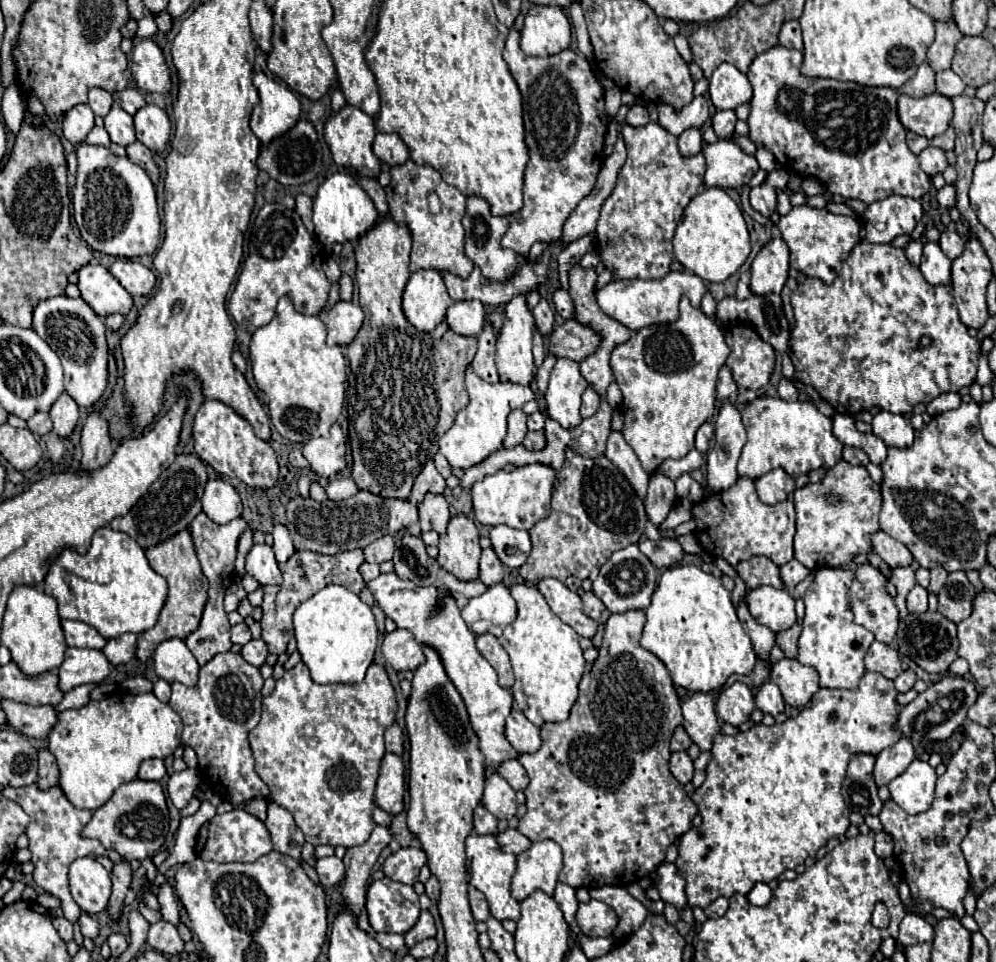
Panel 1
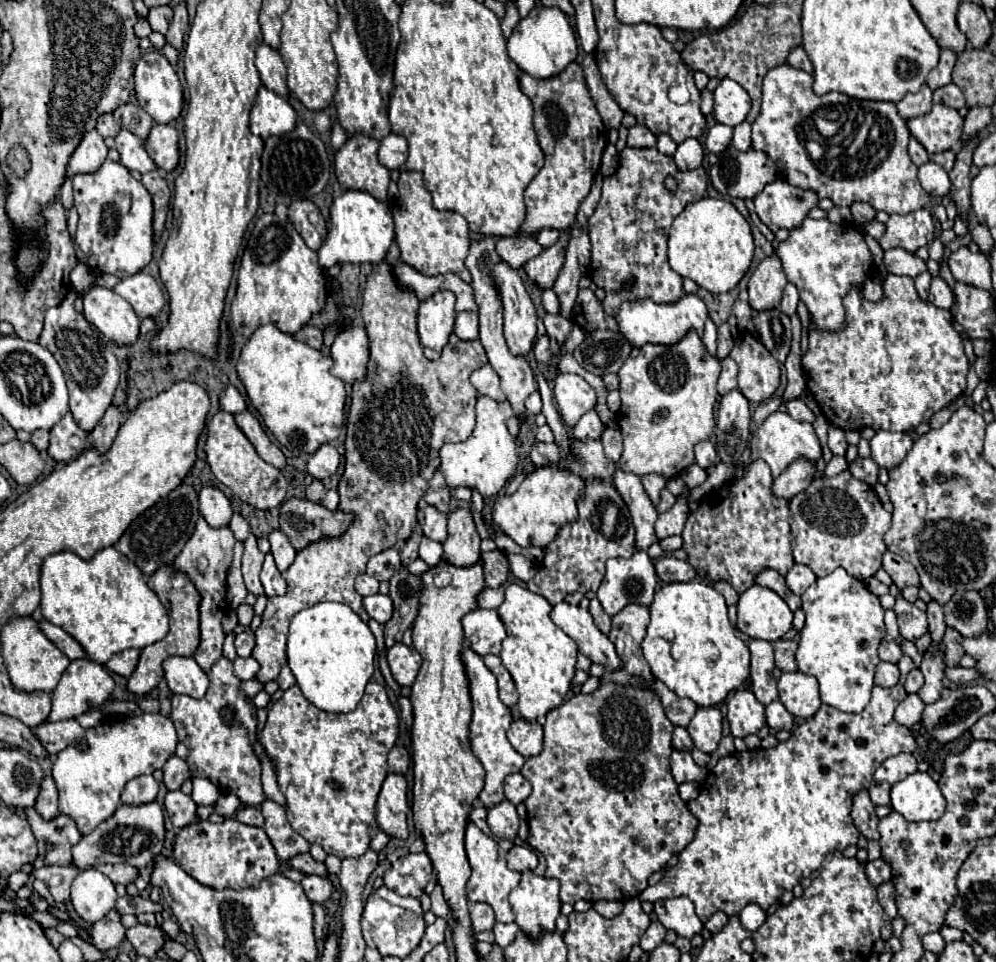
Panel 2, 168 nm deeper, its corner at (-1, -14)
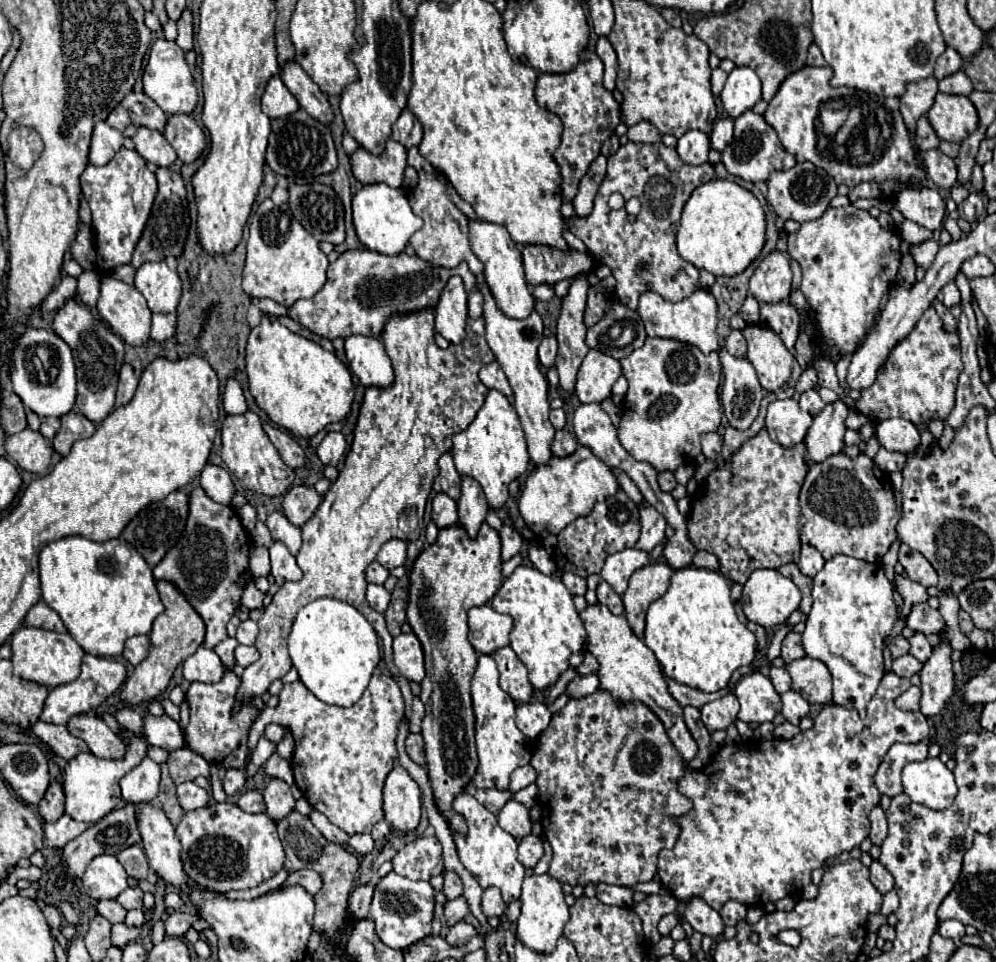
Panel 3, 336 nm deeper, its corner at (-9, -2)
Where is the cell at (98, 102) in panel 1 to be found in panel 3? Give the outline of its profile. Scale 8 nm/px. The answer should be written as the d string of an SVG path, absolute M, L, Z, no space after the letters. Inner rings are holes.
M118 105L110 115L108 115L108 119L106 119L106 123L108 125L112 125L114 129L118 129L118 131L124 131L128 125L130 125L130 117L128 117L128 111L122 107L122 105Z

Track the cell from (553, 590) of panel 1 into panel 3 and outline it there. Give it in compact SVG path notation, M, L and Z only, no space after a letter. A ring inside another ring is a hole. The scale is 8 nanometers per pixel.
M598 603L598 605L586 607L580 613L580 619L582 619L586 633L588 633L588 651L598 659L598 665L600 665L600 669L596 673L600 679L600 689L608 691L616 703L640 701L646 707L650 707L656 713L656 717L662 721L670 741L680 751L684 761L688 763L690 759L694 759L694 755L698 753L698 745L692 739L692 735L684 723L682 707L670 695L668 685L666 685L666 677L662 673L662 667L660 667L656 655L644 645L644 641L640 641L634 635L626 617L624 615L612 615L606 605Z

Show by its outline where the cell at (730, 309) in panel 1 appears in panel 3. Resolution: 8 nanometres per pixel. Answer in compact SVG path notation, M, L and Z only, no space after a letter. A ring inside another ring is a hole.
M762 303L760 305L760 323L778 333L786 349L796 355L794 343L798 337L798 313L790 303Z

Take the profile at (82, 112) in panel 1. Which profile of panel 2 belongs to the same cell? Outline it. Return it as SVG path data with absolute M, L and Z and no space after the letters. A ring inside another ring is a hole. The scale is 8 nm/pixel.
M94 129L94 131L84 135L84 139L76 147L76 151L70 155L68 171L72 175L76 175L76 173L94 173L104 163L106 153L108 153L108 147L104 145L102 135L98 135L98 131Z

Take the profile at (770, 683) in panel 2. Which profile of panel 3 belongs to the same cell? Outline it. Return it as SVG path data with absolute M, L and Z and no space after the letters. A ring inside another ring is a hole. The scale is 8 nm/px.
M772 667L770 669L770 681L772 681L772 685L774 685L774 689L782 695L782 693L786 693L788 689L790 689L790 683L792 683L792 679L790 679L790 675L788 675L788 671L784 669L784 667Z

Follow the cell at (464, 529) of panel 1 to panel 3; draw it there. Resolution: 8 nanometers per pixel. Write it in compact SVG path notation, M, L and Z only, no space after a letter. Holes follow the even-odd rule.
M464 475L462 477L462 497L458 499L458 515L460 515L460 523L466 527L470 537L476 537L482 521L486 519L488 509L490 505L486 503L486 497L482 495L480 483Z

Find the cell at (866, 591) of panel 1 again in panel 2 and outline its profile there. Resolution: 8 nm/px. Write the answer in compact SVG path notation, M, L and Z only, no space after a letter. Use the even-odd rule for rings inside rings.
M880 643L878 647L878 655L880 655L880 661L890 661L890 663L898 663L898 659L902 657L902 649L898 643Z

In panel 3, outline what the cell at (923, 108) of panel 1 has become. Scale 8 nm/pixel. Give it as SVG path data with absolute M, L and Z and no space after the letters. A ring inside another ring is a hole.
M938 93L928 111L930 125L944 141L960 143L978 129L978 111L968 97Z

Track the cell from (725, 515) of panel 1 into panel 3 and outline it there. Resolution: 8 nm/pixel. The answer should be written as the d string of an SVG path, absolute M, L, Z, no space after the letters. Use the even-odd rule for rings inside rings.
M762 427L752 439L744 441L742 447L722 463L722 467L716 467L702 481L700 487L718 487L714 505L704 507L700 493L694 497L688 533L696 547L718 555L720 573L726 579L744 585L754 569L778 569L780 565L798 561L798 493L808 471L804 457L804 443L782 447L780 443L774 443Z

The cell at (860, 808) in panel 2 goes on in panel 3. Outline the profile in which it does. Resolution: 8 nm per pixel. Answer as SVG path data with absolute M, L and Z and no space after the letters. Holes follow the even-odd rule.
M874 807L872 813L870 813L870 823L872 823L872 829L870 829L870 841L874 845L880 845L884 839L886 839L886 831L888 831L888 821L886 821L886 815L882 811L882 807Z

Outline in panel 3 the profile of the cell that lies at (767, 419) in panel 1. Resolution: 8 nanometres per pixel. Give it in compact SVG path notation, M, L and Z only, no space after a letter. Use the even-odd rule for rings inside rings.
M796 399L772 401L768 405L766 431L770 433L772 441L780 443L782 447L794 447L802 443L810 425L812 415L800 411Z

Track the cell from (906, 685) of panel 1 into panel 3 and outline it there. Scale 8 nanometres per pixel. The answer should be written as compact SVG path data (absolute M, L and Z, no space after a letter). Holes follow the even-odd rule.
M914 631L914 635L908 639L908 643L910 643L910 655L916 657L918 661L924 663L932 655L932 647L930 647L926 635L922 635L920 631Z

